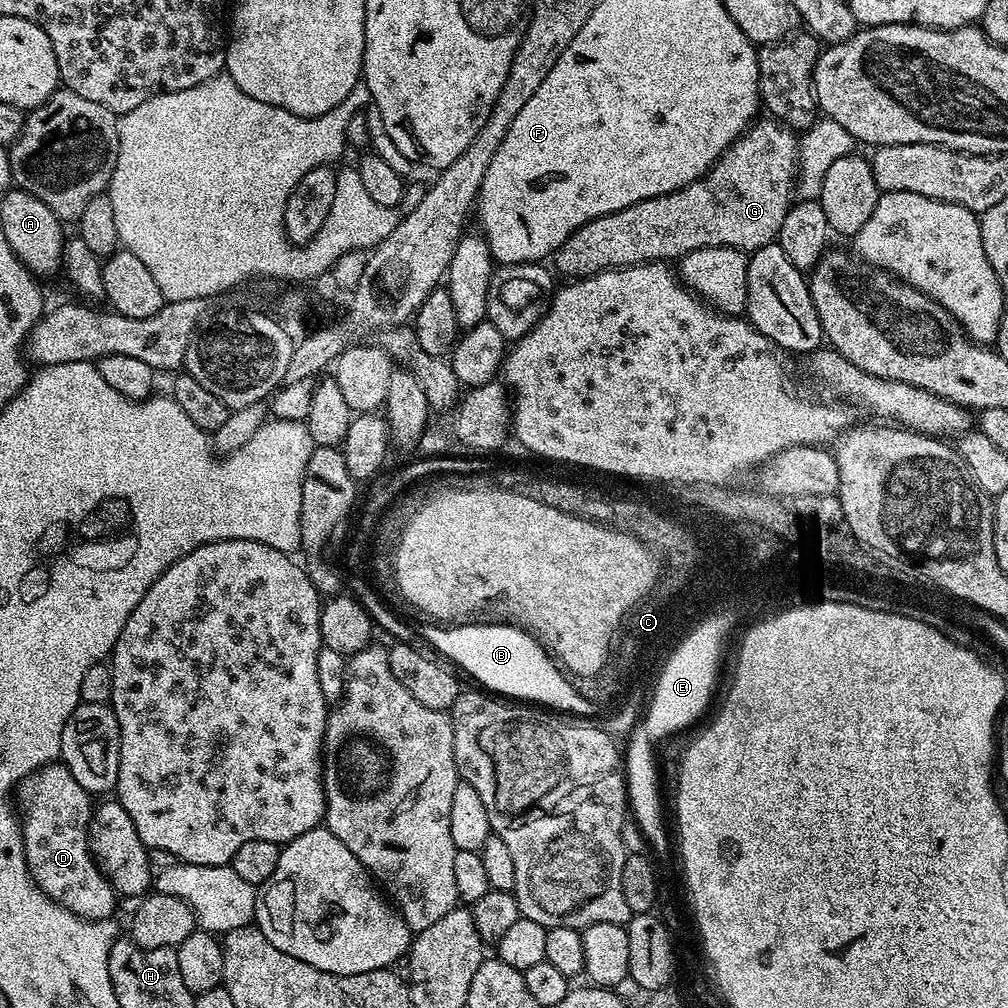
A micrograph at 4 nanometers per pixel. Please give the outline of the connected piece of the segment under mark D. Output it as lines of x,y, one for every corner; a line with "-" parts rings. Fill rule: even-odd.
53,762
44,765
39,772
32,772
20,781
14,792
18,801
19,811
22,813
22,827
24,829
24,857
28,869
36,885
51,898
66,906
74,914
87,920
106,920
117,911
118,894
112,888
107,878
100,873
96,859
88,845
88,823
92,821
94,811
93,793
87,792
74,780
74,774
63,762

